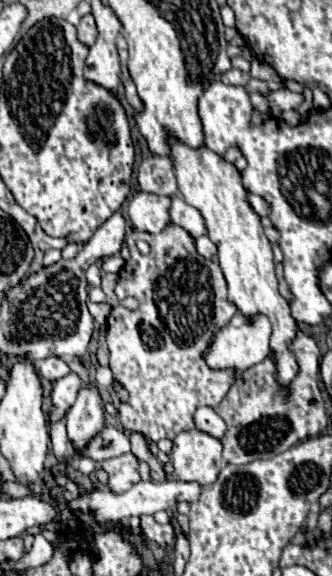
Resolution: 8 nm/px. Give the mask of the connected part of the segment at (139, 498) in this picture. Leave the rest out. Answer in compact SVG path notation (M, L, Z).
M138 481L130 491L124 493L114 493L110 489L92 489L86 493L80 493L78 497L74 497L72 501L68 501L68 509L70 511L82 511L82 513L92 513L94 521L98 525L108 525L108 523L116 523L116 521L126 521L130 515L154 515L156 511L168 509L168 507L176 507L178 501L196 501L200 497L202 487L198 483L186 483L186 481Z

